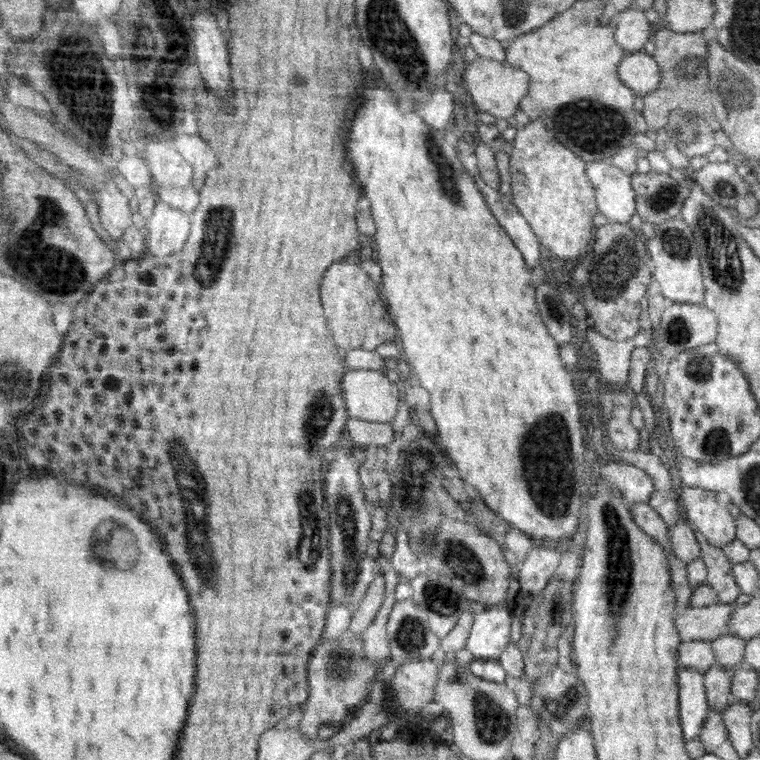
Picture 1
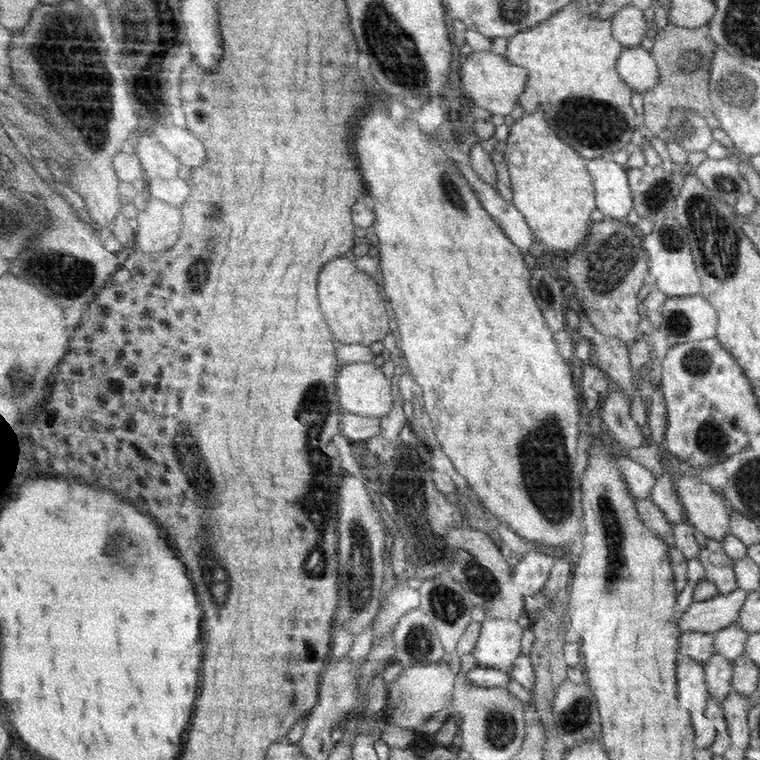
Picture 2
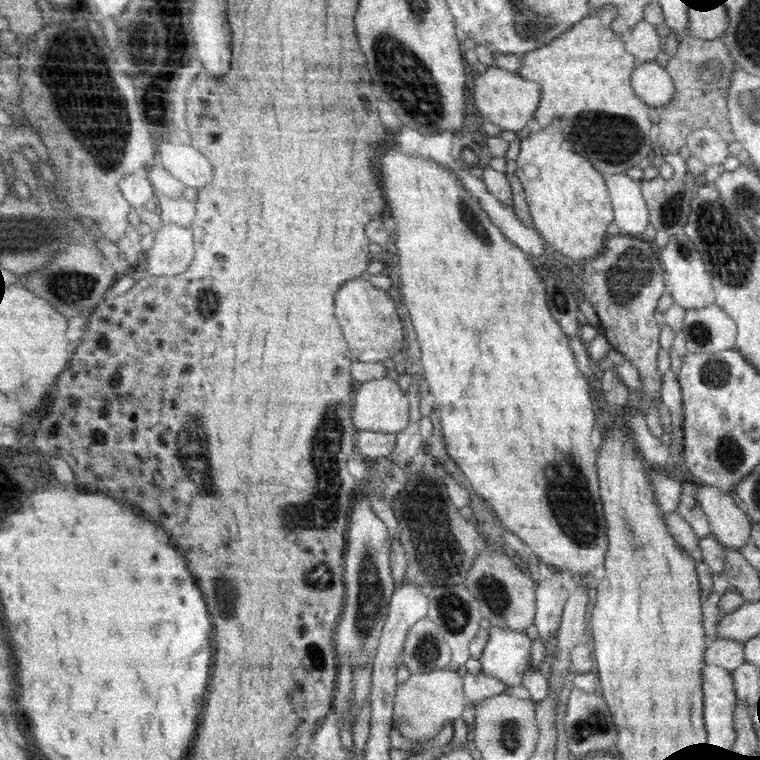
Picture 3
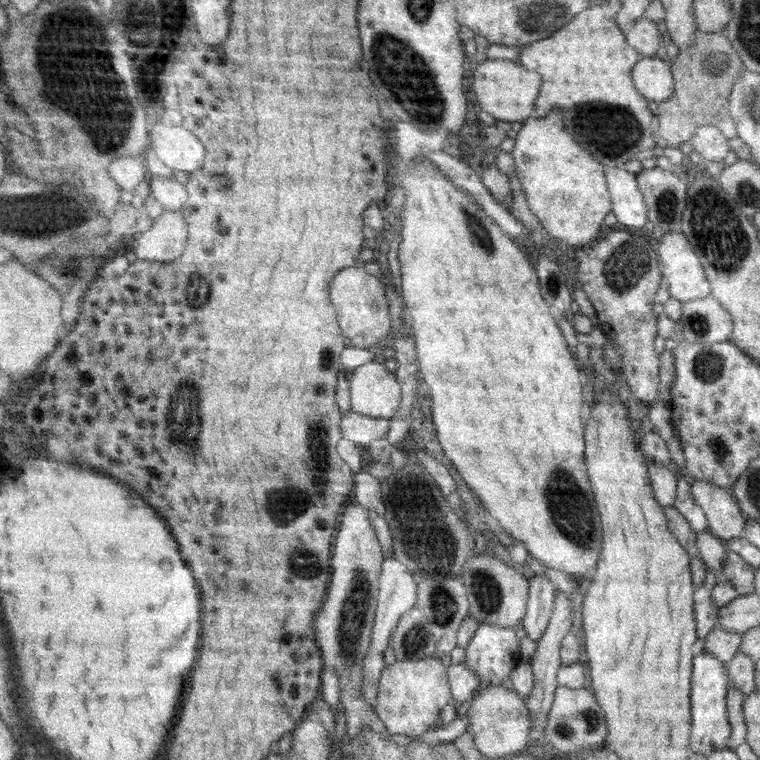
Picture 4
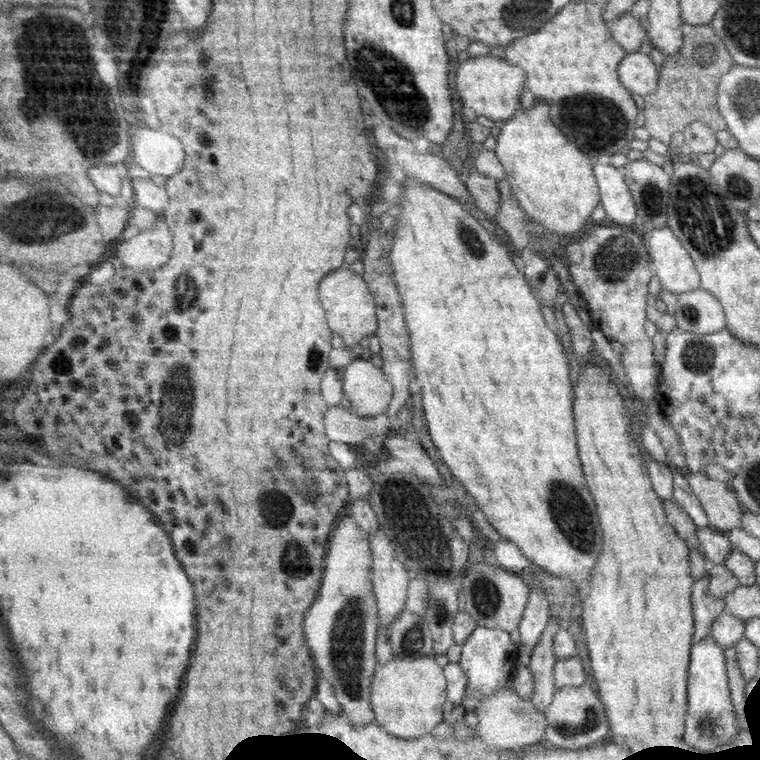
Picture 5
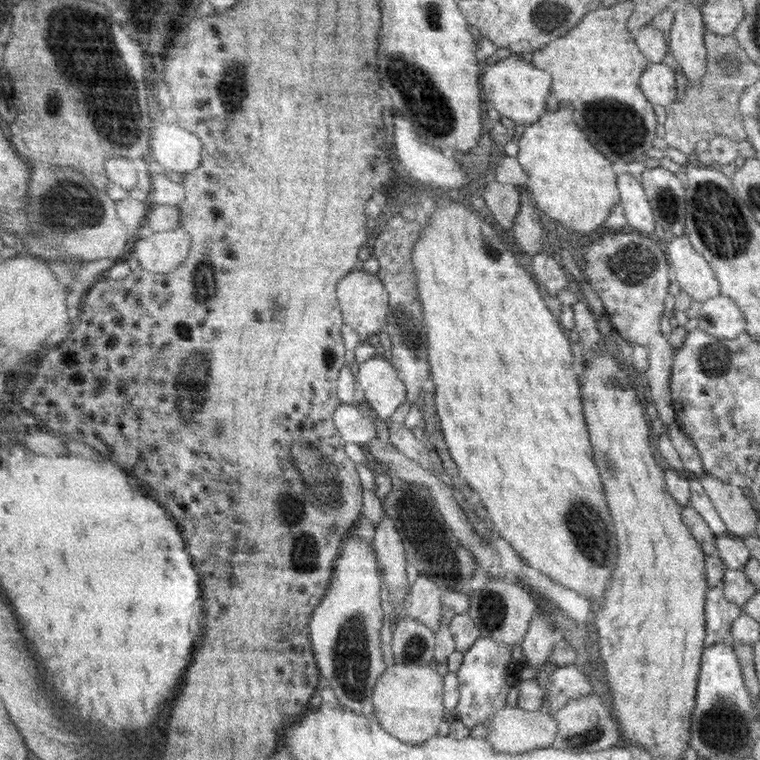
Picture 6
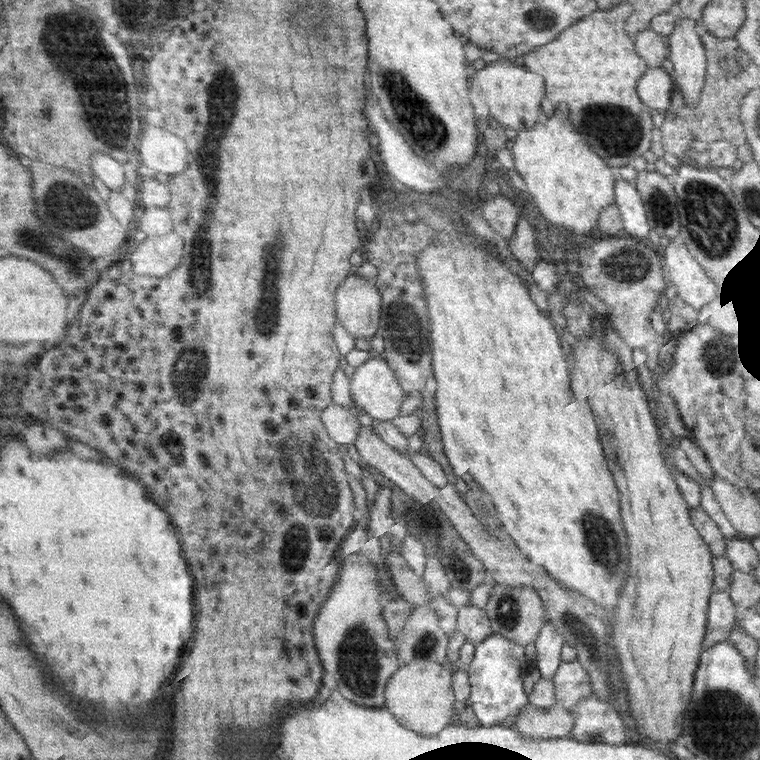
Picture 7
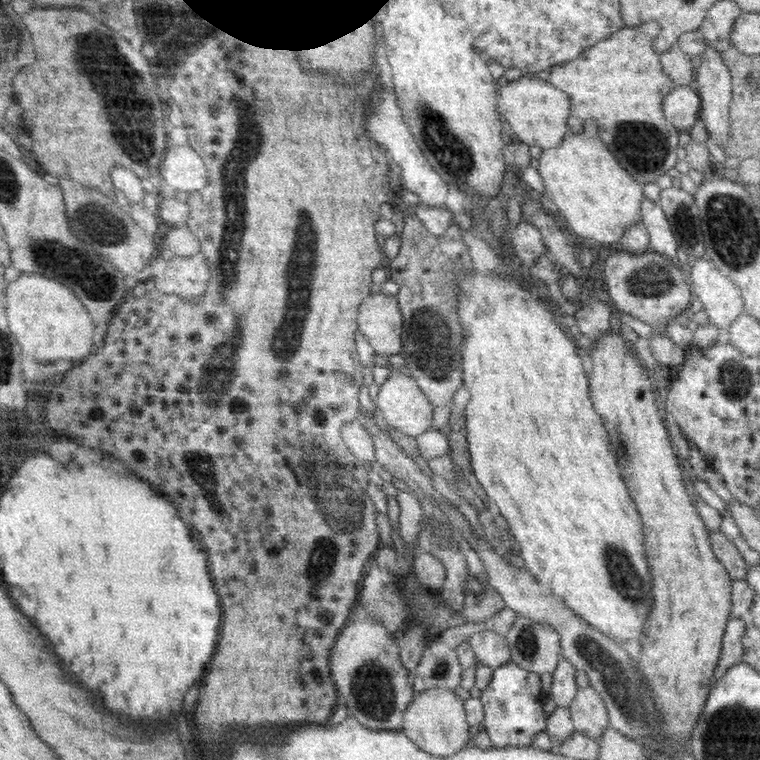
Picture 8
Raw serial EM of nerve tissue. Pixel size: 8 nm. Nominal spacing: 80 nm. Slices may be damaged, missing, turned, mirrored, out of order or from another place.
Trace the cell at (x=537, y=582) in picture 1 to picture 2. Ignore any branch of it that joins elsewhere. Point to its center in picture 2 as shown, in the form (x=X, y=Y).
(x=534, y=570)

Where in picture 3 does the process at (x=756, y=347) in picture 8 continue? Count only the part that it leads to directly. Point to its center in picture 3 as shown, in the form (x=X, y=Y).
(x=706, y=330)

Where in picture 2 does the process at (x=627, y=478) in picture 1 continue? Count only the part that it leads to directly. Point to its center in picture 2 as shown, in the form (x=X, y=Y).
(x=641, y=482)

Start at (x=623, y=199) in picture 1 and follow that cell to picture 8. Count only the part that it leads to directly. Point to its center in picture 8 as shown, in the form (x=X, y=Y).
(x=664, y=241)

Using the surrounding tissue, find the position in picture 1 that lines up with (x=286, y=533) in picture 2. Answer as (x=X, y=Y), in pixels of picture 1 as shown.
(x=279, y=528)

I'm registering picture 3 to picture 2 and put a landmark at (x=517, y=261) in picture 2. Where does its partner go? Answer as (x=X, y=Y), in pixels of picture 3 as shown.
(x=531, y=276)

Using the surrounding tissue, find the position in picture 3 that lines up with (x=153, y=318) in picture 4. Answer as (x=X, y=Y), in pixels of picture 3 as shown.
(x=161, y=335)

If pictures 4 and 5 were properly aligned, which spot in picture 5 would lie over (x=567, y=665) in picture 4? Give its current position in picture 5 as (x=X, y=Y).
(x=563, y=660)

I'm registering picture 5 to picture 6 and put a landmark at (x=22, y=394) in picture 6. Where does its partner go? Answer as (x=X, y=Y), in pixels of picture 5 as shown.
(x=15, y=402)

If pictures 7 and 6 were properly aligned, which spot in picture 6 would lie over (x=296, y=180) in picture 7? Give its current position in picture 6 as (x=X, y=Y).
(x=305, y=177)

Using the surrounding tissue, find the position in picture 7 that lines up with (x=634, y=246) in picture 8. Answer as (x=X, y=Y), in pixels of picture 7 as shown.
(x=610, y=229)

